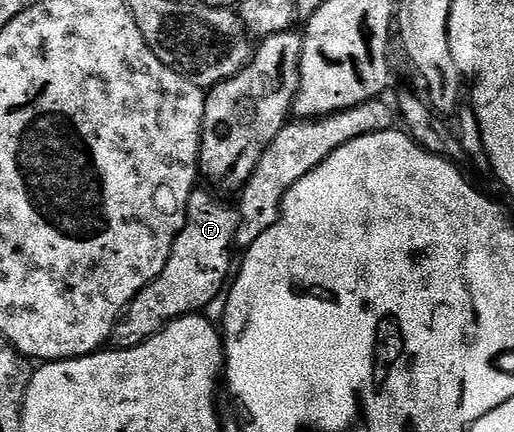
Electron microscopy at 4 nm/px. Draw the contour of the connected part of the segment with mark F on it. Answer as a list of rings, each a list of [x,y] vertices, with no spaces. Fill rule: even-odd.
[[[194,189],[189,197],[185,209],[185,227],[171,248],[167,264],[163,264],[163,272],[159,272],[154,282],[147,284],[147,288],[135,295],[127,307],[127,316],[122,317],[113,327],[111,342],[116,349],[135,348],[170,326],[176,318],[208,311],[208,306],[217,297],[222,297],[235,270],[233,250],[237,246],[239,214],[223,199],[216,198],[221,196],[212,189],[201,189]]]

